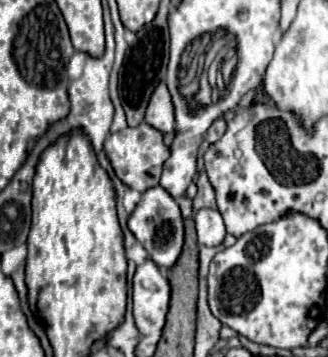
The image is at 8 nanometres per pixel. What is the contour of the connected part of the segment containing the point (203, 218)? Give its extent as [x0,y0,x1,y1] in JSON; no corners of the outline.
[195,208,227,246]

